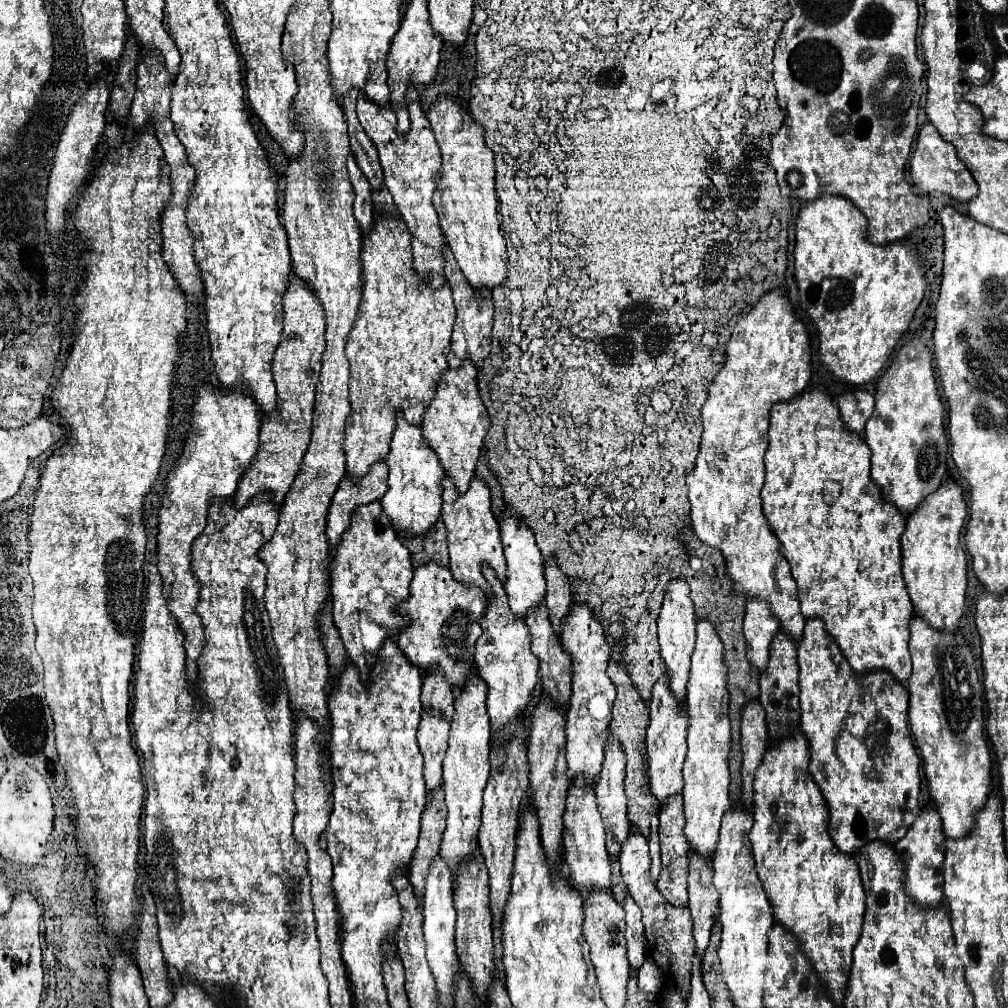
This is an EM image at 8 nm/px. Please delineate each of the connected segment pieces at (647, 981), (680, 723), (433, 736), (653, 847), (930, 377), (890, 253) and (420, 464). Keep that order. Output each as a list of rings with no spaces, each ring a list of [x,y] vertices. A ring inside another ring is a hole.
[[[646,959],[646,961],[644,961],[644,965],[640,967],[636,979],[638,979],[640,991],[644,991],[644,993],[658,993],[658,991],[660,991],[662,973],[660,973],[660,969],[652,963],[652,959]]]
[[[662,677],[654,685],[648,709],[650,709],[650,723],[646,729],[646,753],[648,753],[650,793],[660,803],[664,803],[668,797],[682,793],[682,765],[684,765],[684,757],[686,757],[688,715],[684,709],[678,709],[678,701],[670,693],[666,677]]]
[[[434,671],[424,677],[422,709],[424,709],[424,713],[422,713],[420,727],[418,727],[418,747],[424,755],[426,795],[432,797],[432,793],[442,787],[442,761],[444,761],[444,753],[448,749],[448,733],[450,733],[450,723],[452,723],[452,713],[454,713],[454,695],[442,673]]]
[[[654,813],[650,819],[650,857],[652,857],[652,879],[656,881],[660,873],[660,845],[658,845],[658,815]]]
[[[912,341],[904,345],[888,371],[880,377],[876,387],[876,407],[874,415],[866,423],[864,439],[872,449],[872,481],[880,487],[886,503],[898,507],[898,511],[908,517],[914,509],[934,493],[946,479],[946,457],[948,457],[948,439],[944,433],[944,407],[938,395],[936,379],[932,373],[932,357],[922,341]]]
[[[824,195],[808,201],[796,219],[794,277],[798,283],[798,303],[818,329],[818,353],[822,367],[836,381],[844,381],[852,387],[862,387],[878,375],[892,355],[898,339],[906,333],[926,289],[924,271],[912,245],[904,241],[884,247],[870,245],[866,241],[866,227],[866,217],[848,199],[836,195]]]
[[[396,413],[398,425],[390,443],[390,453],[386,457],[386,465],[390,469],[388,491],[384,493],[380,505],[384,515],[390,519],[392,527],[404,537],[418,537],[428,533],[430,527],[440,517],[442,509],[442,477],[444,469],[436,457],[436,453],[428,447],[428,441],[422,437],[422,429],[410,425],[402,413]]]

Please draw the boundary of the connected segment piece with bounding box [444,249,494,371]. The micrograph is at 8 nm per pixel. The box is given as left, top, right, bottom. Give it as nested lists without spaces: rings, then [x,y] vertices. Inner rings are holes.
[[[446,249],[446,267],[444,267],[448,285],[454,293],[454,303],[456,303],[456,323],[454,323],[454,333],[452,333],[452,351],[448,355],[448,365],[450,369],[460,369],[460,365],[464,363],[464,359],[470,359],[474,363],[474,367],[480,371],[484,359],[490,353],[490,331],[492,331],[492,315],[494,315],[494,305],[492,305],[492,297],[478,297],[474,293],[474,289],[470,287],[468,279],[464,277],[464,273],[458,269],[454,255]]]

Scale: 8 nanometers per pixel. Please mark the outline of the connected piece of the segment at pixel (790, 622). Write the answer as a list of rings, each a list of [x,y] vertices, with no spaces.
[[[776,289],[776,291],[766,293],[766,295],[760,299],[760,303],[756,305],[756,309],[752,309],[752,313],[744,315],[744,317],[738,321],[738,325],[736,325],[736,329],[734,329],[734,333],[732,333],[732,339],[728,341],[726,353],[728,353],[726,363],[724,363],[724,367],[720,369],[720,373],[714,377],[714,383],[712,383],[710,389],[708,389],[708,401],[706,401],[704,407],[702,407],[704,433],[702,433],[702,441],[700,441],[700,451],[698,451],[696,467],[694,467],[694,471],[686,477],[688,499],[690,499],[690,505],[692,505],[692,509],[690,509],[692,529],[694,529],[696,537],[698,537],[702,543],[706,543],[706,545],[716,547],[716,549],[722,551],[722,555],[724,555],[724,559],[726,559],[726,577],[732,581],[734,593],[736,593],[736,595],[744,595],[746,599],[762,599],[762,601],[766,601],[766,603],[770,605],[772,615],[780,621],[782,631],[788,633],[794,641],[798,641],[798,639],[802,637],[802,633],[804,633],[804,623],[806,623],[806,619],[802,617],[800,607],[798,607],[796,581],[794,581],[794,577],[790,575],[790,565],[788,565],[788,561],[780,555],[780,551],[778,551],[780,543],[778,543],[778,539],[774,537],[774,533],[770,531],[770,527],[768,527],[768,523],[766,523],[766,519],[764,519],[760,491],[762,491],[762,485],[764,485],[764,451],[766,451],[766,445],[768,445],[768,419],[770,419],[770,409],[772,409],[772,405],[776,405],[776,403],[782,403],[782,401],[788,401],[788,399],[798,397],[798,395],[806,389],[806,385],[808,385],[808,381],[810,381],[810,343],[808,343],[808,333],[806,333],[806,327],[796,319],[796,315],[794,315],[794,311],[792,311],[792,305],[790,305],[788,299],[784,297],[784,293],[782,293],[780,289]]]

